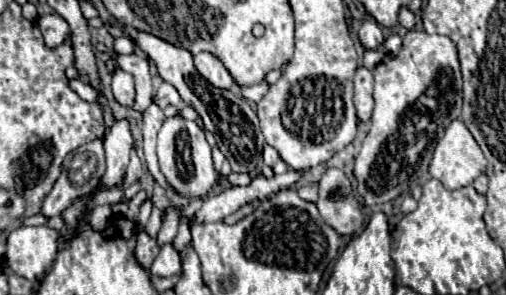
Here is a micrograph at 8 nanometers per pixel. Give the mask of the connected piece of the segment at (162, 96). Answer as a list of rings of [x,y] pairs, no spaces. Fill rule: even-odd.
[[[163,83],[163,85],[157,89],[157,93],[155,93],[155,103],[157,103],[161,109],[165,109],[167,105],[181,105],[183,101],[181,101],[181,97],[179,97],[179,93],[177,93],[177,89],[175,89],[173,85]]]

